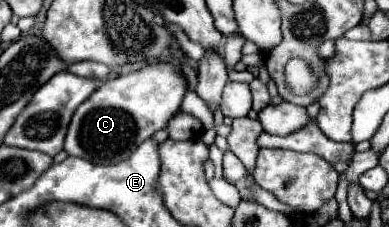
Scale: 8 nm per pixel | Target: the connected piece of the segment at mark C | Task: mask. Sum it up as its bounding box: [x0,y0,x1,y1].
[64,62,186,164]

